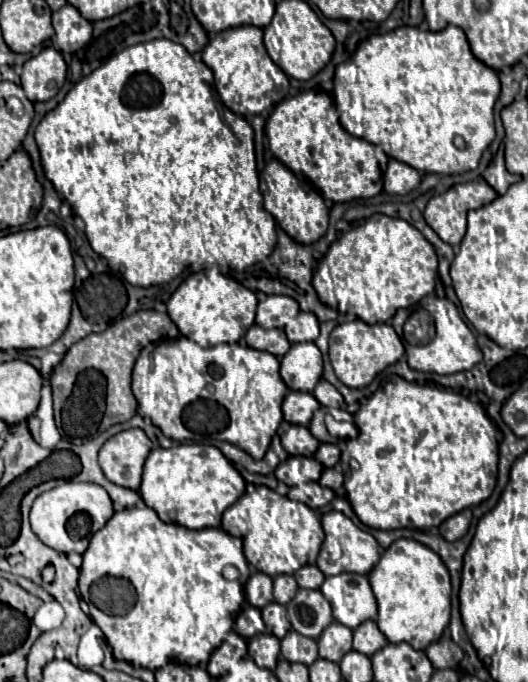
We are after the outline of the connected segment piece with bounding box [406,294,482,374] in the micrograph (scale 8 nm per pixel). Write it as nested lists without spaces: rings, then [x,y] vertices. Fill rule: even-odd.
[[[426,296],[420,300],[420,306],[424,310],[430,312],[430,316],[434,318],[436,324],[436,336],[434,340],[430,340],[424,346],[410,346],[406,344],[406,358],[412,370],[418,372],[432,372],[432,374],[456,374],[456,372],[464,372],[470,370],[472,366],[476,366],[482,360],[482,352],[476,344],[474,334],[470,332],[470,328],[466,326],[466,322],[460,318],[458,308],[448,300],[440,300],[436,296]]]

